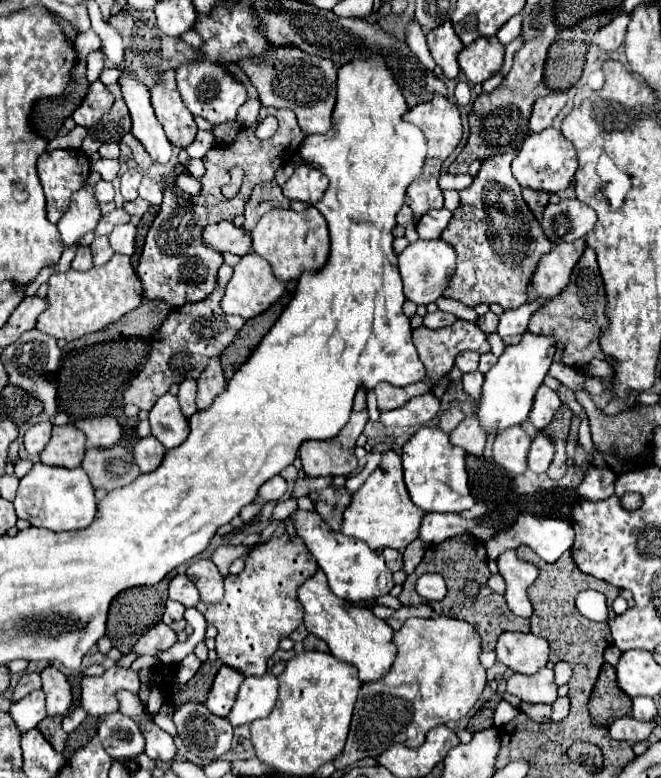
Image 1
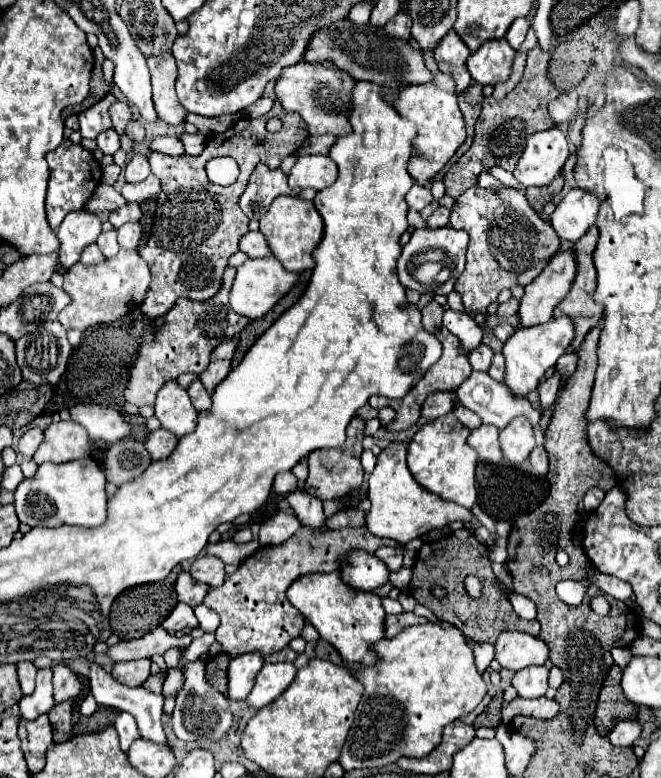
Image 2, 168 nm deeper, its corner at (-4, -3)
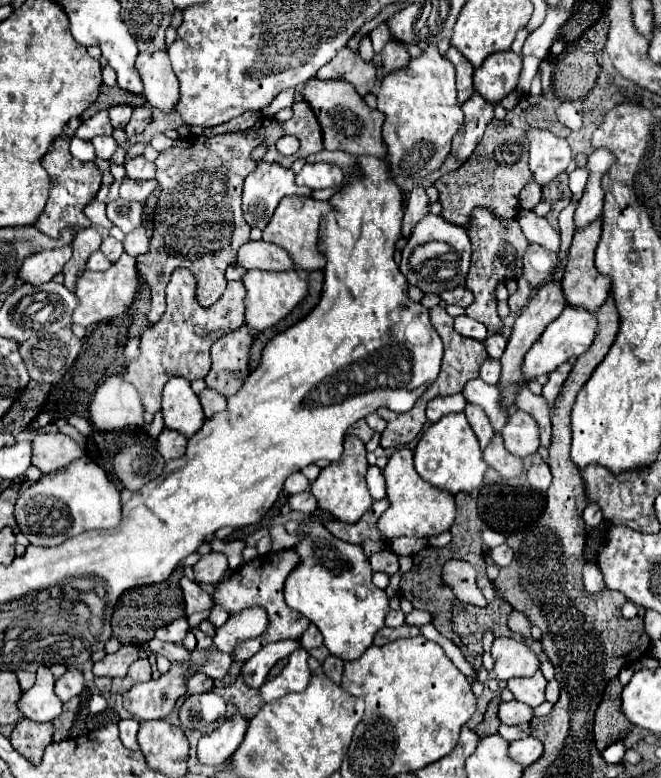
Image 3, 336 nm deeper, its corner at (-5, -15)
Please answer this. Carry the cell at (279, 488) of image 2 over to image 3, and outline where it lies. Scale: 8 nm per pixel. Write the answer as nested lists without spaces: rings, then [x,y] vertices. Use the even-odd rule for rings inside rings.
[[[298,471],[298,473],[292,473],[292,475],[286,479],[286,483],[284,483],[284,489],[286,489],[288,495],[306,491],[308,487],[310,487],[310,481],[308,481],[300,471]]]

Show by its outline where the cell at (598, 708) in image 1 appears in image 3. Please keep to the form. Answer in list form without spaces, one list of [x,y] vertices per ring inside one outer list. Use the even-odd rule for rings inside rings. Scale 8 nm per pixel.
[[[612,679],[606,685],[602,703],[596,709],[594,743],[596,743],[598,751],[624,739],[630,733],[630,729],[634,727],[620,711],[620,693],[622,693],[622,683],[618,679]]]

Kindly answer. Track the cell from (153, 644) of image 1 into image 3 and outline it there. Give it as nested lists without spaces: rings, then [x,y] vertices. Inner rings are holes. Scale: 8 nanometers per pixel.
[[[122,645],[116,653],[106,655],[102,661],[96,661],[92,667],[92,673],[96,677],[124,677],[128,673],[128,667],[138,659],[138,647],[134,645]]]

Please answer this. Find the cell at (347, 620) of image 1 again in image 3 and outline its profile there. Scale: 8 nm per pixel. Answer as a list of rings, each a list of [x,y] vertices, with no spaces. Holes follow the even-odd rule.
[[[302,521],[298,535],[302,539],[292,549],[298,553],[300,561],[286,577],[284,599],[320,629],[330,653],[344,661],[358,659],[372,645],[376,631],[384,627],[384,617],[390,611],[388,595],[374,587],[374,573],[360,545],[334,537],[318,521]]]

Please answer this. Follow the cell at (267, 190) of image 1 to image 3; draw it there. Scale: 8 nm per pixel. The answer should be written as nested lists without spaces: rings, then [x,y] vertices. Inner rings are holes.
[[[258,163],[258,167],[246,177],[242,193],[242,211],[250,227],[264,229],[276,209],[286,197],[304,189],[296,187],[294,171],[284,169],[278,163]]]

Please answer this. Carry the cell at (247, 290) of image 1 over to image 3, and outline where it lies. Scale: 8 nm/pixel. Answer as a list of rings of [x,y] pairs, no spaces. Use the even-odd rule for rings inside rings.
[[[252,269],[244,275],[246,285],[246,325],[254,331],[264,331],[284,319],[308,293],[308,283],[298,275],[298,271],[260,271]]]

